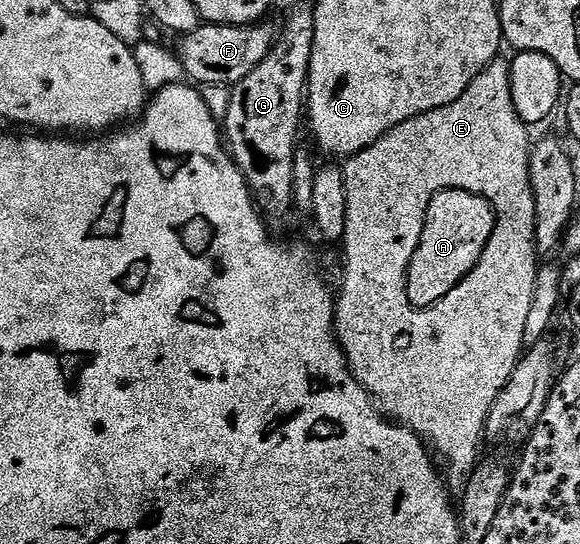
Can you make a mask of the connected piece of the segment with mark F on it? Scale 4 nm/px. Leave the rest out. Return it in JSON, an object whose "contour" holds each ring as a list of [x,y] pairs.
{"contour":[[[262,20],[252,26],[202,24],[198,30],[180,39],[182,68],[189,78],[194,78],[190,78],[194,83],[202,87],[223,85],[232,88],[239,80],[243,80],[243,76],[247,76],[247,72],[259,68],[259,64],[267,60],[271,48],[277,45],[278,33],[278,27],[272,26],[269,20]]]}

